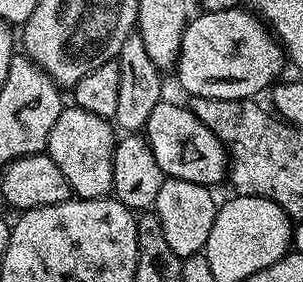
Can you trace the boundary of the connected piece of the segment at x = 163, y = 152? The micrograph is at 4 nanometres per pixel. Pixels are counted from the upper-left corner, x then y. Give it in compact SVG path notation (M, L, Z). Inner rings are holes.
M163 101L152 109L144 128L144 134L152 153L156 157L156 165L160 165L163 176L192 181L201 187L213 188L227 178L228 152L226 146L204 125L189 106Z

